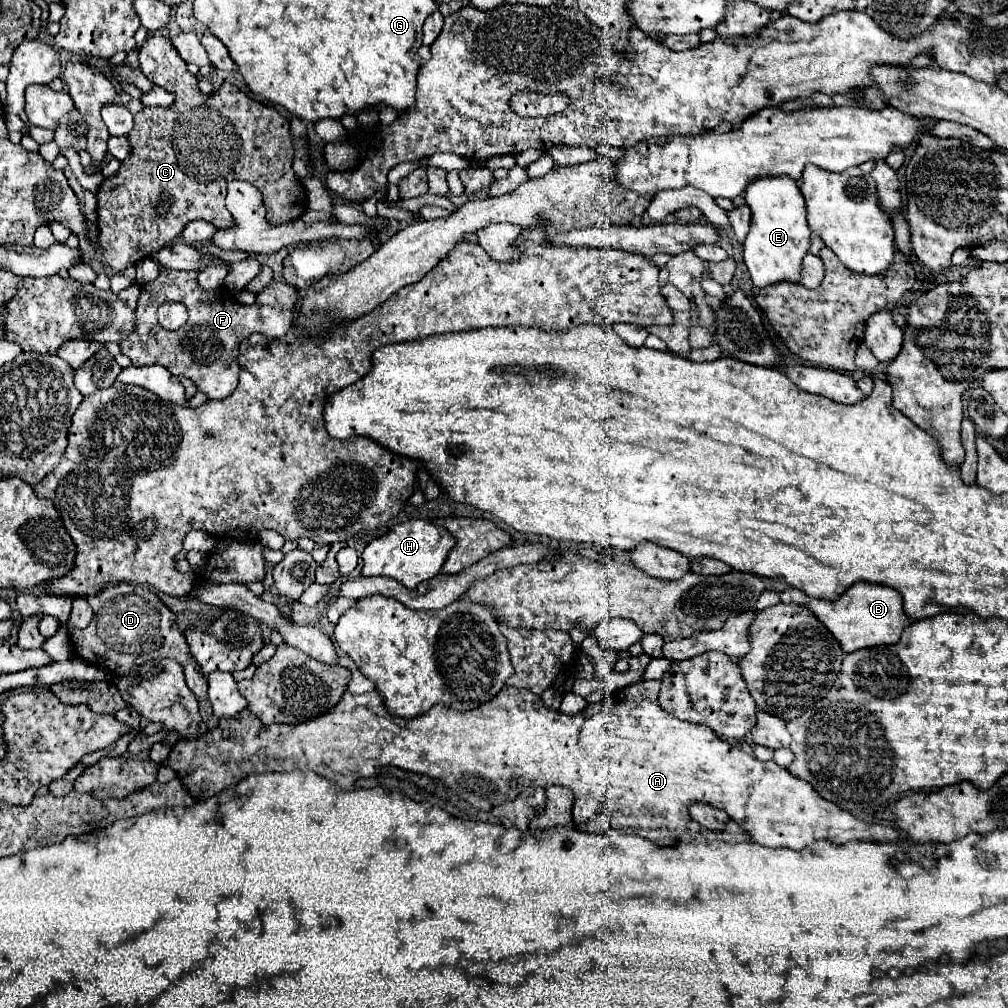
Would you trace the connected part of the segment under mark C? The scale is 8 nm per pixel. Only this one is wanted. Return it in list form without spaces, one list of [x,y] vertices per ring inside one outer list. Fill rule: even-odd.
[[[153,35],[143,43],[143,47],[139,49],[139,67],[151,83],[173,93],[175,101],[167,109],[145,107],[134,116],[133,129],[125,135],[131,145],[129,159],[121,163],[119,171],[113,177],[105,179],[99,185],[97,243],[103,251],[101,265],[105,269],[125,271],[129,265],[135,265],[137,261],[149,257],[151,251],[159,251],[159,247],[171,243],[189,221],[203,219],[213,223],[215,227],[231,227],[235,221],[225,209],[225,185],[233,179],[247,181],[261,191],[269,225],[283,225],[301,217],[301,213],[307,209],[307,197],[303,183],[295,177],[291,169],[293,141],[289,133],[289,119],[279,115],[273,107],[253,101],[235,85],[229,85],[227,82],[221,85],[221,93],[209,97],[203,95],[197,87],[197,77],[187,71],[187,63],[179,55],[175,55],[175,47],[171,47],[171,41],[163,35]],[[161,195],[169,195],[173,199],[173,207],[165,217],[155,211],[157,199]]]

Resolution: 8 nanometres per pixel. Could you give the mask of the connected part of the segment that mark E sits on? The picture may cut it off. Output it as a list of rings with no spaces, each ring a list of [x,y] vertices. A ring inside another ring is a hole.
[[[767,175],[755,179],[745,189],[745,203],[751,209],[751,225],[743,241],[743,261],[755,287],[767,287],[783,279],[797,283],[801,277],[801,261],[809,253],[811,239],[811,231],[805,219],[805,201],[797,181],[787,175]]]

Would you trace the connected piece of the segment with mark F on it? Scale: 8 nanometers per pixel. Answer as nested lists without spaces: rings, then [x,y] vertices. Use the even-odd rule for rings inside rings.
[[[161,269],[159,277],[155,281],[141,285],[141,295],[137,299],[137,309],[135,309],[135,327],[133,327],[131,335],[123,337],[123,341],[119,345],[121,345],[121,353],[127,355],[133,361],[133,365],[137,365],[137,367],[151,365],[151,363],[163,365],[167,371],[171,371],[171,375],[191,379],[197,385],[197,389],[201,393],[205,393],[209,399],[223,399],[223,397],[231,395],[237,387],[237,379],[239,379],[237,351],[239,351],[241,341],[247,339],[251,333],[261,333],[269,339],[285,335],[291,325],[297,291],[283,281],[273,281],[263,291],[257,293],[257,299],[253,305],[243,305],[243,303],[237,303],[233,297],[227,297],[231,293],[225,287],[217,287],[217,289],[209,289],[209,291],[201,289],[197,283],[197,275],[199,275],[199,271],[163,271]],[[161,301],[183,301],[183,305],[189,311],[187,323],[175,331],[163,329],[157,321],[157,307],[161,305]]]

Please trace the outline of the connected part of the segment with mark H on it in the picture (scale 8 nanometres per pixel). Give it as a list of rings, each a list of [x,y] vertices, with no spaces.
[[[409,519],[405,523],[395,525],[389,533],[381,535],[379,539],[371,541],[363,551],[363,577],[377,577],[387,575],[391,579],[397,579],[409,589],[415,589],[421,581],[427,581],[435,577],[445,559],[447,553],[455,547],[455,537],[439,525],[427,521],[427,519]]]

